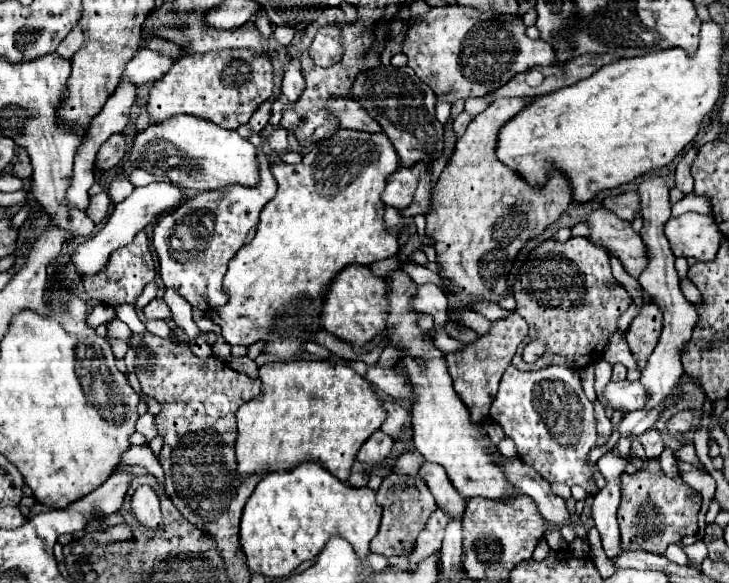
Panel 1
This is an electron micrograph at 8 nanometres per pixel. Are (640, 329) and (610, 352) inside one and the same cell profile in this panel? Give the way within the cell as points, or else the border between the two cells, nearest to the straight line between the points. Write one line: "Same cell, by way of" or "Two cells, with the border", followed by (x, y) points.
Two cells, with the border (626, 333), (627, 343), (629, 344), (629, 349), (631, 350), (633, 357), (635, 358), (638, 369)

